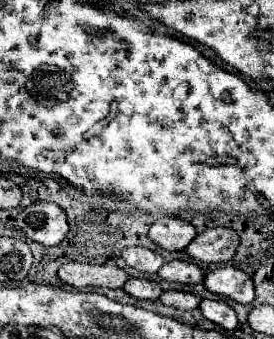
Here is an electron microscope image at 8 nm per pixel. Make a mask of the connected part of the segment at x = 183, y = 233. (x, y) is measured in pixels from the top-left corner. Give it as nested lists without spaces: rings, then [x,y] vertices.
[[[161,217],[147,229],[147,237],[165,251],[181,251],[195,235],[195,227],[177,217]]]

